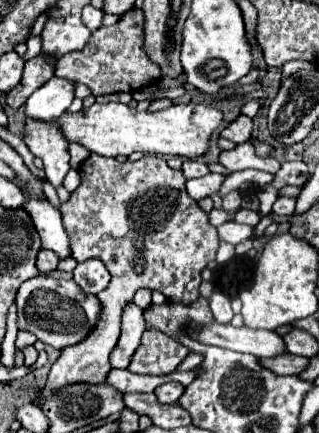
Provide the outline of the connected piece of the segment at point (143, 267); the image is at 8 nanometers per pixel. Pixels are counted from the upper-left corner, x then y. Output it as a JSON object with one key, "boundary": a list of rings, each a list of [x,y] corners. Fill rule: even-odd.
{"boundary":[[[90,154],[90,158],[82,164],[80,168],[80,178],[82,184],[78,190],[70,196],[66,204],[60,206],[64,228],[70,238],[70,248],[72,256],[78,260],[88,260],[88,258],[100,258],[108,272],[112,274],[112,280],[106,290],[102,290],[100,302],[104,308],[104,320],[96,326],[96,332],[88,336],[88,340],[64,348],[60,358],[52,364],[52,370],[48,374],[48,382],[44,386],[44,398],[54,396],[56,390],[74,386],[80,382],[88,384],[98,384],[106,382],[106,374],[110,372],[110,362],[108,356],[116,346],[116,340],[120,336],[120,316],[124,308],[124,300],[132,300],[138,288],[147,288],[151,291],[162,292],[166,298],[176,300],[176,302],[192,302],[196,300],[198,286],[202,282],[200,272],[206,268],[208,262],[216,258],[218,252],[218,230],[216,226],[210,224],[208,214],[200,210],[200,206],[186,194],[186,178],[182,176],[180,170],[172,170],[162,158],[156,158],[152,154],[146,154],[138,162],[118,162],[116,158],[106,158],[106,156],[96,156]]]}

